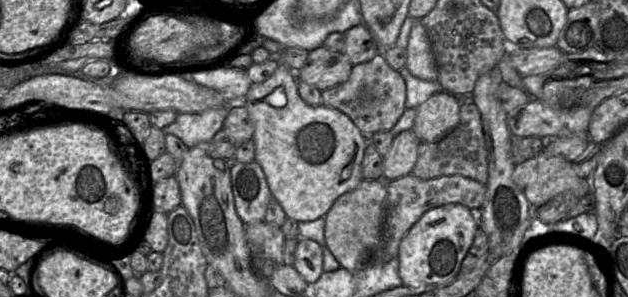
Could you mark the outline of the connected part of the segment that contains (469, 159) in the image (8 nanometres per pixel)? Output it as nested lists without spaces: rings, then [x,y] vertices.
[[[472,100],[460,103],[459,122],[446,136],[436,142],[420,144],[412,174],[423,180],[460,175],[486,185],[488,181],[487,150],[480,112]]]

